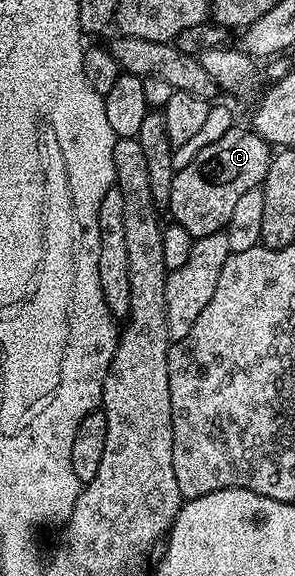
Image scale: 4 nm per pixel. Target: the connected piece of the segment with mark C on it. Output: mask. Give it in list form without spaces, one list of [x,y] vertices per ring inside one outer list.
[[[235,128],[224,132],[224,136],[208,144],[208,148],[200,148],[188,168],[174,171],[168,207],[168,213],[174,217],[171,219],[195,240],[225,231],[226,221],[232,216],[240,196],[259,189],[266,179],[271,157],[270,143],[255,134],[253,129]]]

